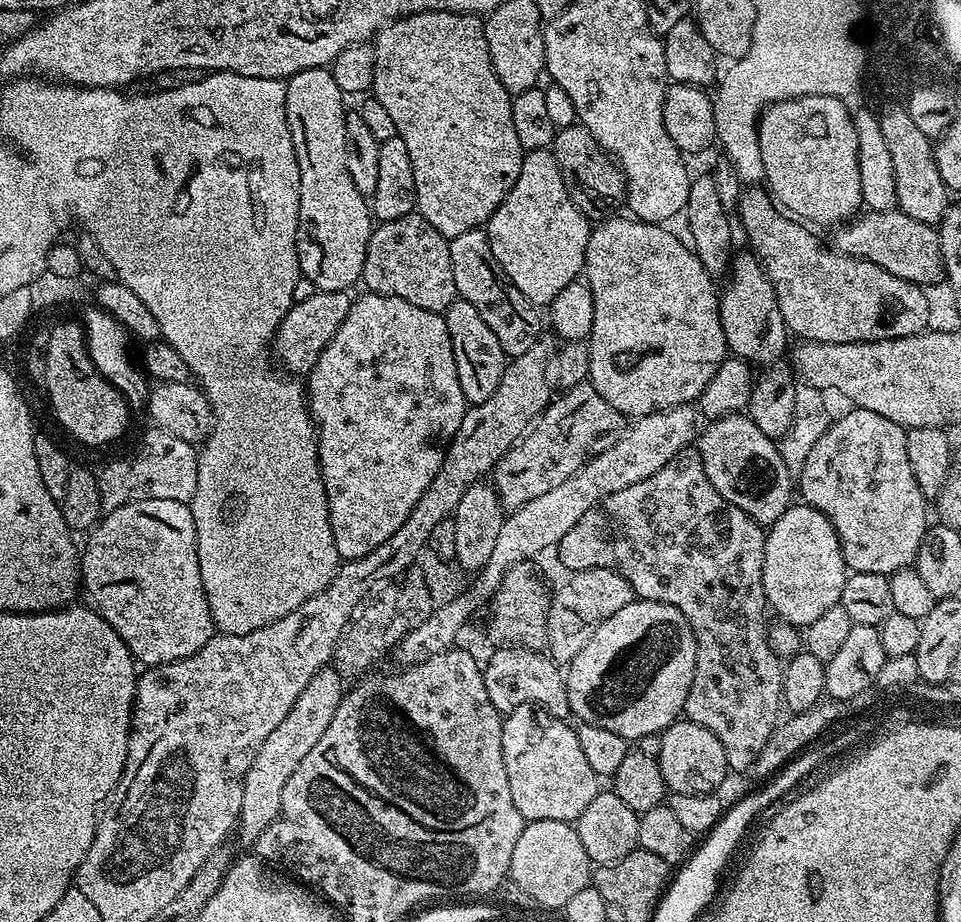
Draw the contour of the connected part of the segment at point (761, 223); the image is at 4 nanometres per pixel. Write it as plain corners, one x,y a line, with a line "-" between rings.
748,186
741,191
740,201
738,203
738,213
740,212
740,224
744,227
744,232
748,235
747,247
753,256
760,261
764,267
764,273
770,278
770,282
774,286
774,294
778,298
778,310
782,310
782,318
784,325
787,326
789,333
793,337
799,338
804,342
817,340
818,342
830,342
831,344
853,344
859,340
893,340
894,338
902,338
903,336
916,336
918,333
925,331
928,327
927,318
929,317
929,307
926,304
926,294
924,288
919,284
911,284
908,280
898,278
894,274
890,274
890,270
882,270
882,266
874,266
874,262
863,260
857,256
848,256
844,252
837,252
831,247
828,248
815,236
811,227
805,226
799,219
793,218
791,215
785,214
778,207
775,200
763,187

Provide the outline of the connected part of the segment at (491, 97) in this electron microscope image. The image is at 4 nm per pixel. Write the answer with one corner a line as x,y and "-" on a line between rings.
413,12
411,16
401,16
393,20
385,28
380,29
374,37
374,82
371,95
382,102
382,107
390,113
396,127
396,135
406,142
406,151
410,153
410,166
414,166
414,190
416,191
416,211
438,234
446,237
466,234
466,230
484,228
488,220
498,210
498,206
510,194
514,182
518,182
518,170
522,170
522,162
526,149
518,142
518,134
514,130
514,114
512,113
513,93
498,82
498,74
494,74
494,66
490,62
490,50
486,46
484,20
475,12

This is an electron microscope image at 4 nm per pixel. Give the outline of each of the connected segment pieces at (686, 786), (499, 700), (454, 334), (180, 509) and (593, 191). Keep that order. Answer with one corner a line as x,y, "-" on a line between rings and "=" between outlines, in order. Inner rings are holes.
681,718
660,733
662,738
662,754
659,762
662,766
664,787
669,793
706,794
715,793
716,787
730,776
726,762
726,754
722,750
722,742
710,734
702,726
=
500,646
495,650
497,652
489,658
488,664
486,660
482,671
486,694
490,694
490,702
494,702
500,713
513,712
523,704
535,704
538,708
545,708
552,716
564,718
569,715
566,676
551,656
531,648
=
457,298
442,313
446,322
446,330
450,334
450,346
454,350
454,366
458,366
458,382
462,386
462,394
469,405
481,404
498,390
498,382
506,367
506,357
502,346
498,346
498,338
494,338
490,326
482,322
478,310
470,306
470,302
=
150,498
149,500
135,500
126,506
118,506
118,510
107,513
97,523
96,527
87,533
88,545
83,545
82,555
80,558
80,579
82,581
83,591
88,591
91,607
99,612
101,618
112,627
126,642
130,650
132,659
140,666
151,666
153,664
169,664
178,662
206,646
206,642
214,635
214,625
212,623
212,611
206,598
206,590
202,586
202,570
198,566
198,546
196,545
196,527
194,518
189,505
182,502
170,502
170,498
=
578,122
558,128
550,150
554,154
554,162
558,162
562,182
566,182
566,190
574,206
578,206
578,210
582,210
582,214
587,216
589,221
599,222
615,213
619,204
621,207
625,203
624,172
605,152
604,147
594,142
590,130
586,130

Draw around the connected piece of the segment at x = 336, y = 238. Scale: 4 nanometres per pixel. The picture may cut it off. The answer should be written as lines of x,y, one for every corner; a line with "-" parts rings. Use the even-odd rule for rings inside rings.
327,67
302,70
300,84
286,83
286,122
294,142
294,154
300,171
300,209
296,231
296,253
301,277
309,279
322,292
343,292
364,275
366,246
374,227
369,201
360,193
346,167
346,111
345,93
334,82

